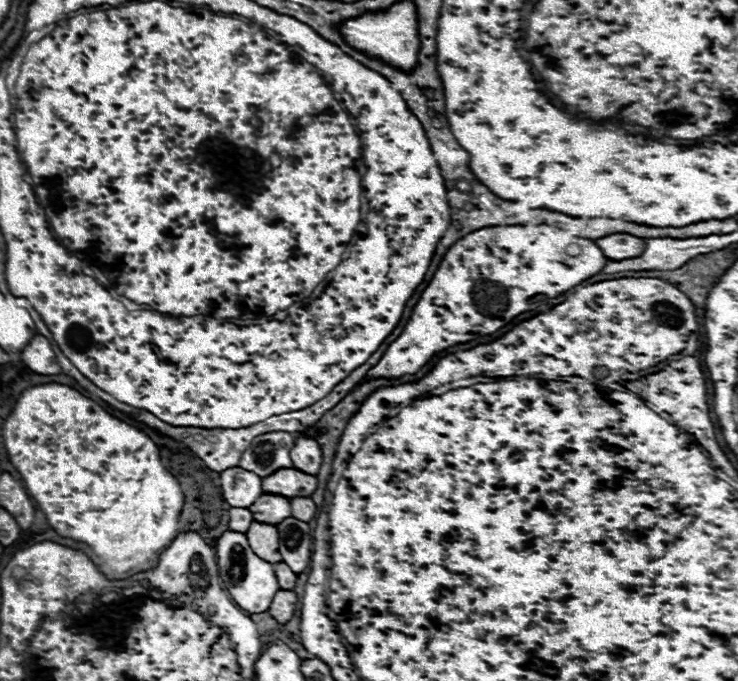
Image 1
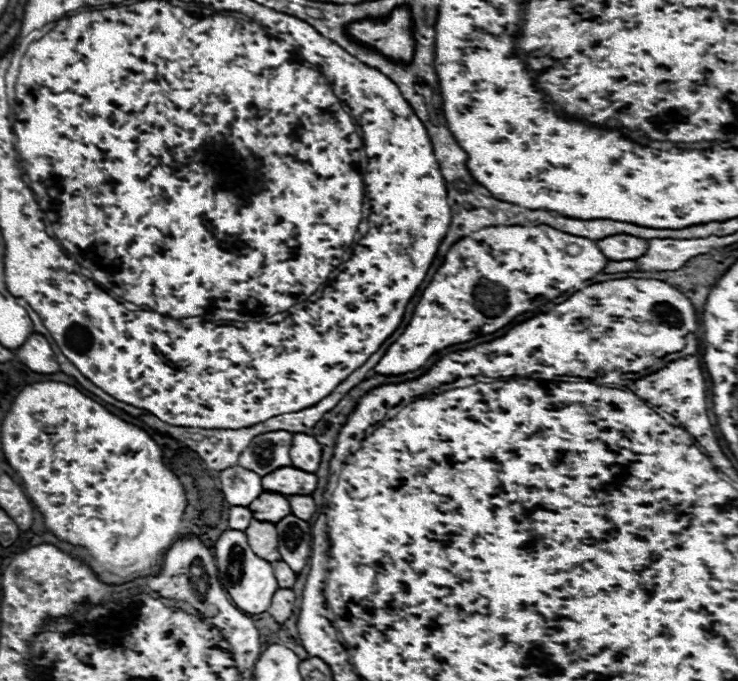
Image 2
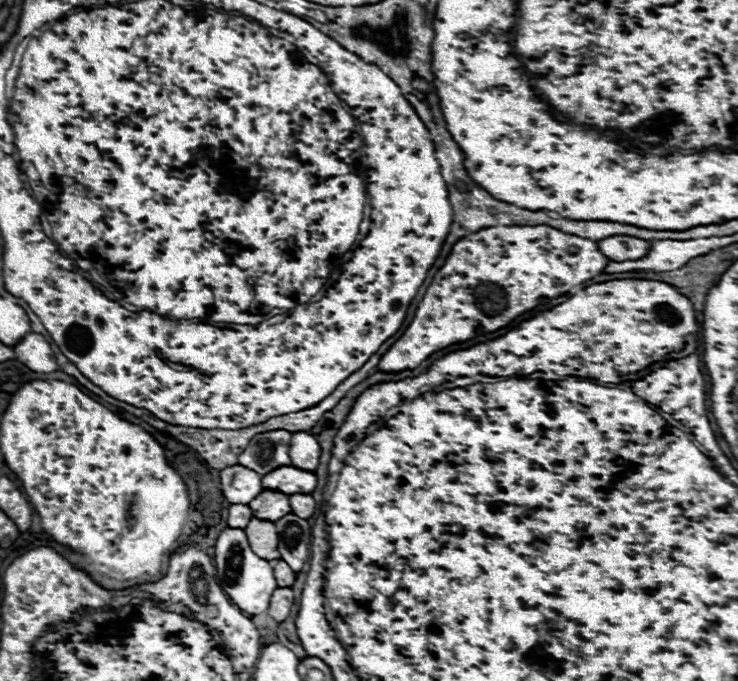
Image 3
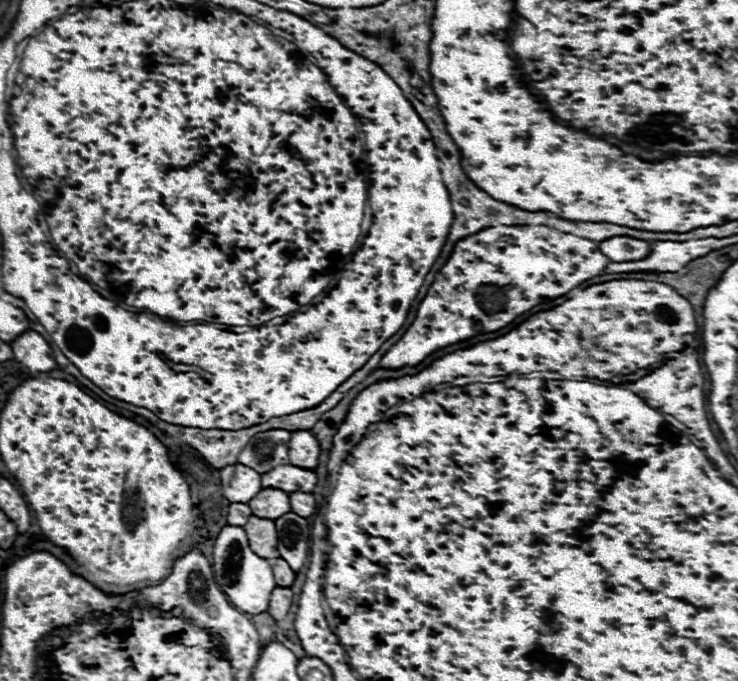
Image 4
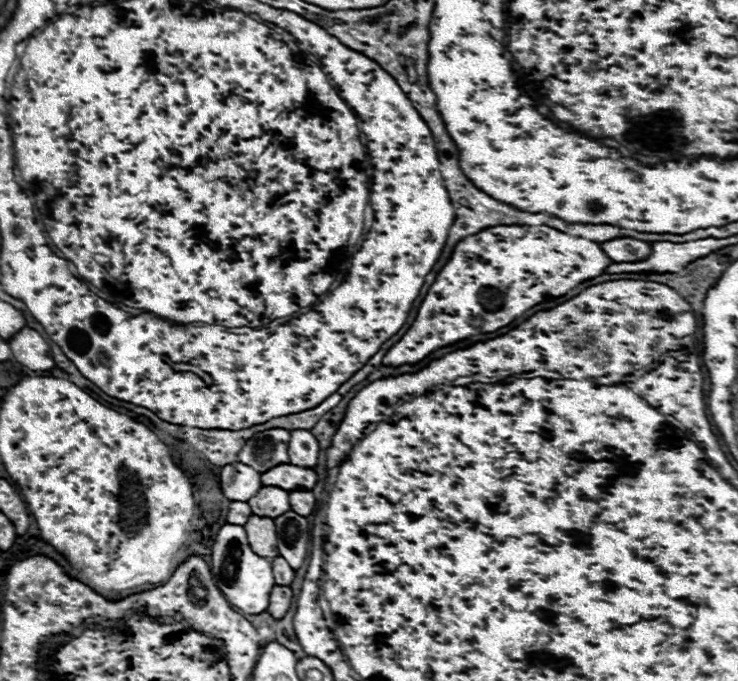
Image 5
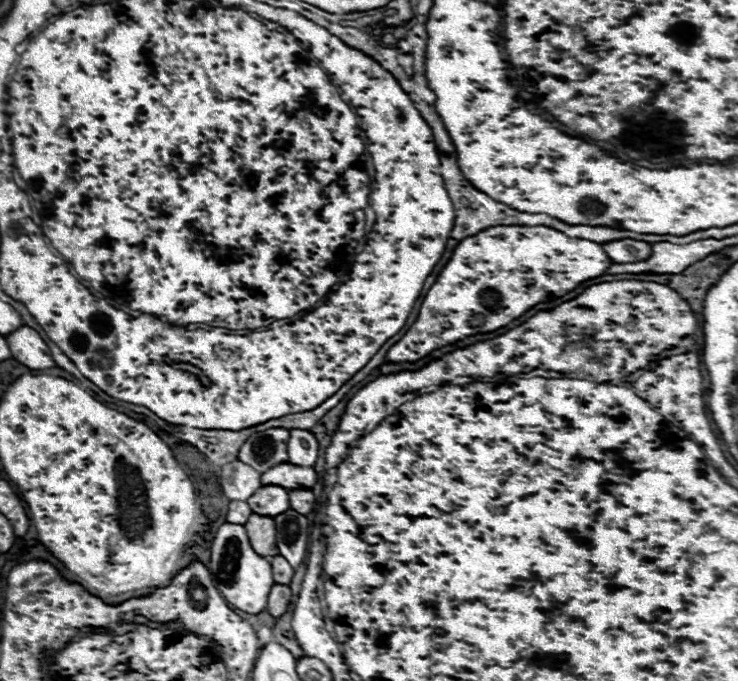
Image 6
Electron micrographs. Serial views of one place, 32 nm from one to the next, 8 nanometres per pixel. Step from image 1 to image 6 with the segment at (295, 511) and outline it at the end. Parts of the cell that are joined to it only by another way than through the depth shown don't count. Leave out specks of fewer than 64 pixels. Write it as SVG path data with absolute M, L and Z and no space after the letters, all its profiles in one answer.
M288 490L290 494L290 508L298 510L298 514L310 514L314 508L314 494L312 490Z

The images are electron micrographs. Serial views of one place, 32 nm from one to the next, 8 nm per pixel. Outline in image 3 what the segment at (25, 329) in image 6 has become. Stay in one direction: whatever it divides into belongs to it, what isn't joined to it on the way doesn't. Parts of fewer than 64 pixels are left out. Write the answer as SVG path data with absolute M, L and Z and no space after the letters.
M30 332L16 348L16 360L26 364L32 372L56 372L58 364L54 360L52 348L42 334Z

